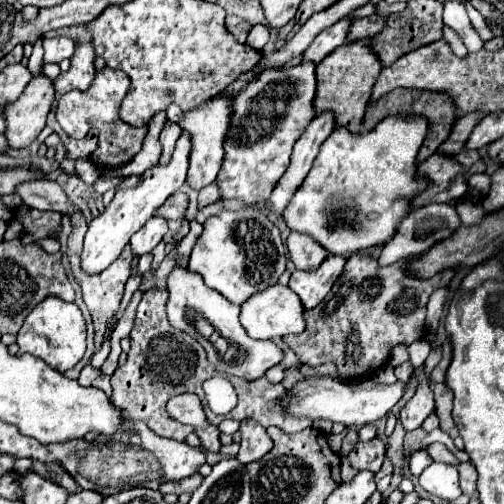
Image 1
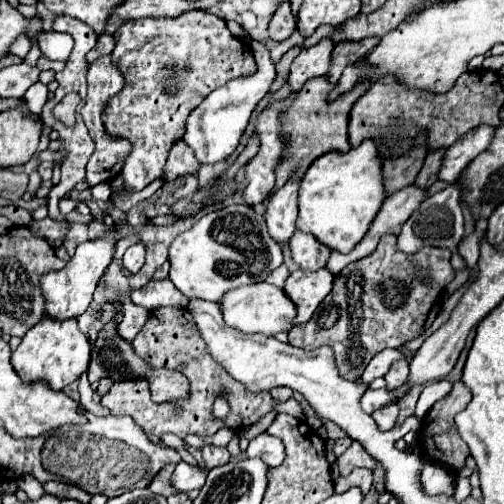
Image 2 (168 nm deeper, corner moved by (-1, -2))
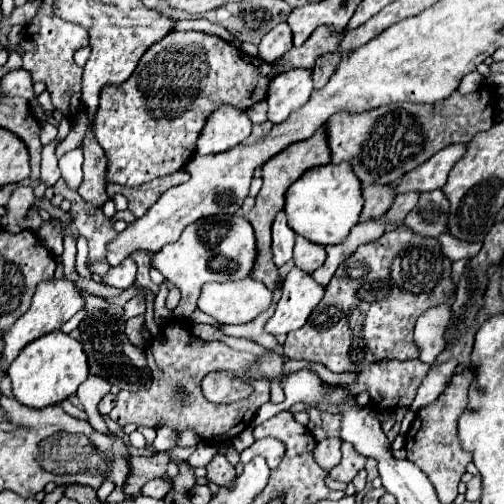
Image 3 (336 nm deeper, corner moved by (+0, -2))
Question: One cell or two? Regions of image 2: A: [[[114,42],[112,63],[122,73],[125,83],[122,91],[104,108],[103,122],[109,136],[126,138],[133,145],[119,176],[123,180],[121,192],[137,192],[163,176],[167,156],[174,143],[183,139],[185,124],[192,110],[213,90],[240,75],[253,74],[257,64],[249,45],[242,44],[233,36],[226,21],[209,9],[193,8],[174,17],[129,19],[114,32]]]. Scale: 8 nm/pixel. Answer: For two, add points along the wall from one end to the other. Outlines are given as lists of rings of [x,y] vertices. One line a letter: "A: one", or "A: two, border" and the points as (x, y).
A: one

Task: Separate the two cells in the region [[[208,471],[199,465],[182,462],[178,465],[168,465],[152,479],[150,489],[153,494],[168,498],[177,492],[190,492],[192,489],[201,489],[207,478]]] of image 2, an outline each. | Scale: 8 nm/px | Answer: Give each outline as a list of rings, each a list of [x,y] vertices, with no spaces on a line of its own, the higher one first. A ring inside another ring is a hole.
[[[182,462],[174,466],[174,473],[172,475],[172,485],[176,487],[179,492],[190,492],[192,489],[201,489],[207,478],[208,471],[201,468],[199,465],[187,464]]]
[[[168,465],[165,466],[165,468],[162,468],[161,472],[152,479],[148,489],[150,489],[153,494],[165,497],[165,499],[167,499],[171,494],[179,492],[179,490],[172,485],[172,475],[174,473],[174,469],[175,467],[173,465]]]

